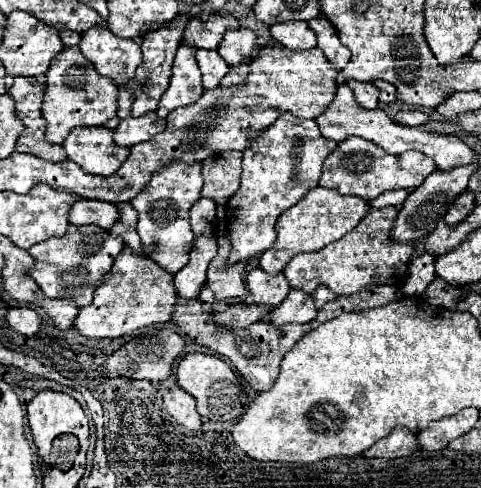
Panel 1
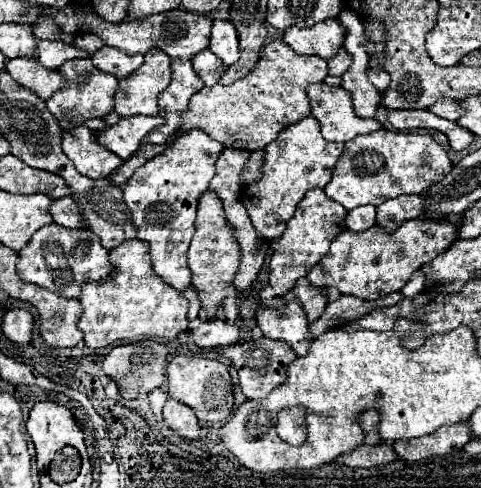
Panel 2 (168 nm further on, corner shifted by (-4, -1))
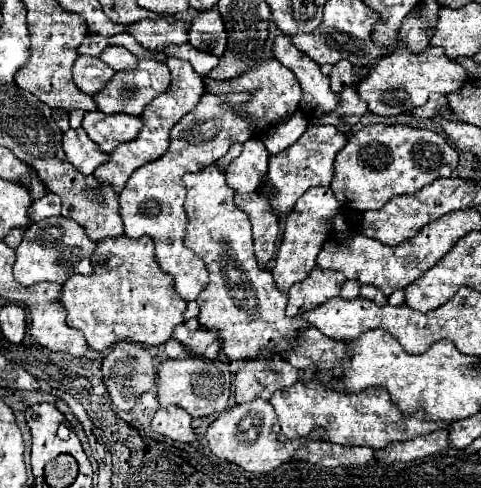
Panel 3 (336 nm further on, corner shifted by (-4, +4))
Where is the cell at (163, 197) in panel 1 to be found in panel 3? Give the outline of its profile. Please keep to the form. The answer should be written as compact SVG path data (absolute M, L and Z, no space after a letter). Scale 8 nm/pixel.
M205 92L193 112L187 112L173 126L169 150L159 160L153 160L153 164L145 164L143 168L135 170L119 196L119 216L123 220L125 234L129 238L139 238L143 234L153 238L159 266L175 278L175 290L187 302L197 300L201 288L209 284L209 276L203 260L183 244L187 220L183 208L185 186L181 178L187 172L199 172L201 168L215 164L221 156L227 154L231 144L239 140L247 142L255 136L257 128L249 128L249 122L241 120L235 110L235 106L243 106L245 100L249 100L245 94L217 96Z

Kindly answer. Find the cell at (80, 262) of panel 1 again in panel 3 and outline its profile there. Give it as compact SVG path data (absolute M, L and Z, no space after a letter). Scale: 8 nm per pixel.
M55 216L55 218L45 218L41 222L33 222L25 230L23 240L17 248L17 262L13 266L15 280L23 286L33 286L43 280L65 284L71 272L73 274L93 272L93 264L91 264L93 250L95 250L95 242L89 240L85 230L69 218Z

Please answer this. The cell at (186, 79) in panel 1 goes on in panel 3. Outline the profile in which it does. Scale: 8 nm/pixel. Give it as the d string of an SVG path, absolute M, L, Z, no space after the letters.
M167 58L167 66L169 66L169 70L171 70L171 86L169 86L161 96L157 96L157 98L145 108L145 112L141 114L143 128L141 128L139 136L137 136L135 140L131 140L131 142L121 144L119 148L115 148L115 150L109 154L109 162L101 164L101 168L97 168L97 172L93 172L95 178L101 178L105 184L111 184L111 188L113 188L117 194L121 194L125 182L129 180L129 176L131 176L137 168L141 168L141 166L157 160L159 156L163 156L163 154L167 152L171 128L173 128L189 110L193 110L193 106L197 106L201 94L205 92L203 78L191 68L189 62L179 60L179 58Z

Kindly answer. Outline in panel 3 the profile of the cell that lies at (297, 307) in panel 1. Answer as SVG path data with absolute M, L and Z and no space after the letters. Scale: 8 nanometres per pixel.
M313 268L305 280L293 284L289 290L287 314L299 316L339 296L345 280L347 278L341 272L321 272L321 268Z

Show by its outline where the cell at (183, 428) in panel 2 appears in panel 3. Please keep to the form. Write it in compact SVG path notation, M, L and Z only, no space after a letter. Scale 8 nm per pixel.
M177 406L159 408L151 420L151 430L179 442L193 442L195 432L191 428L191 416Z

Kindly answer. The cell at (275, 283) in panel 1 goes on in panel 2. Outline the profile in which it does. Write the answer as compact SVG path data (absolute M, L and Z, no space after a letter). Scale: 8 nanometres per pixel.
M293 291L285 293L279 299L285 301L285 309L269 309L267 305L263 305L261 309L257 309L255 321L265 337L287 341L295 349L295 353L303 357L307 353L309 341L313 339L307 333L307 317Z

